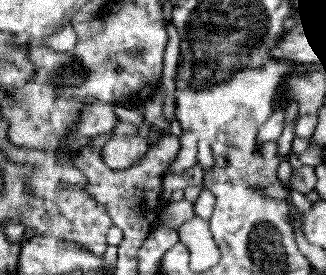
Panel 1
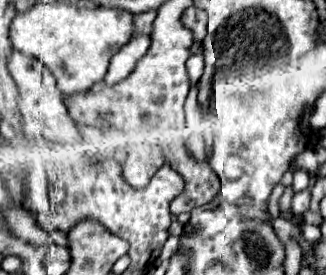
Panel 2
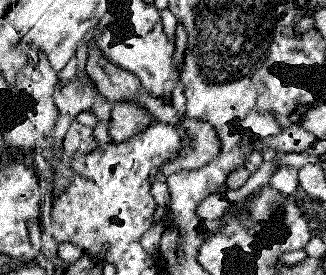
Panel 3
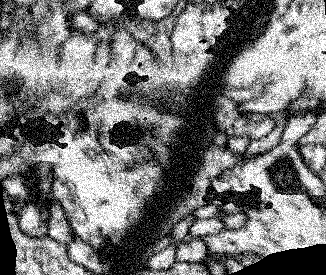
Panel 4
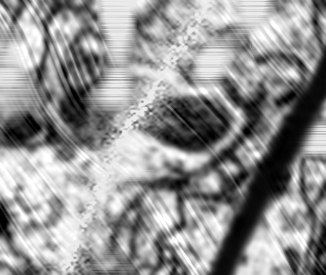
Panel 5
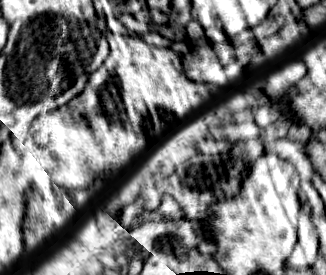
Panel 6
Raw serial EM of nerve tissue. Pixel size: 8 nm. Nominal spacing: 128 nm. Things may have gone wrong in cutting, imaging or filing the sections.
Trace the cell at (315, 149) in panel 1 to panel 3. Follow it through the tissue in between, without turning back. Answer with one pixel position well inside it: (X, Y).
(311, 178)

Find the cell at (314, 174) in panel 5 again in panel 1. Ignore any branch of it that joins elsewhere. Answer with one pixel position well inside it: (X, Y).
(303, 179)

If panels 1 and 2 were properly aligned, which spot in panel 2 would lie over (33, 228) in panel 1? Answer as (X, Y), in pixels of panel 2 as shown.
(28, 246)

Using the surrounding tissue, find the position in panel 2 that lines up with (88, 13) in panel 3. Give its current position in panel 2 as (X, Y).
(117, 51)

